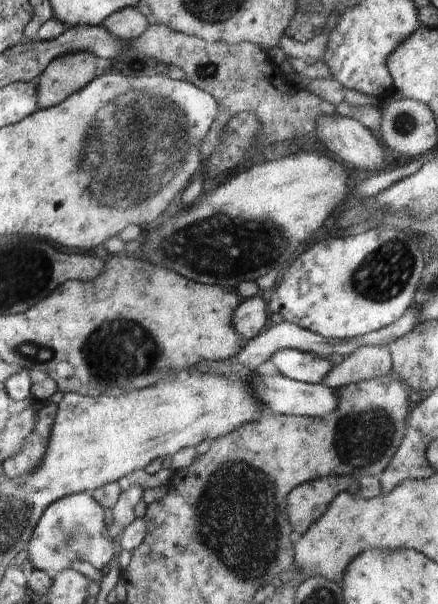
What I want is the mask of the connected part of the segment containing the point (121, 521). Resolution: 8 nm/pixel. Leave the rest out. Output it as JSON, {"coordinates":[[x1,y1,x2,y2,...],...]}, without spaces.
{"coordinates":[[131,484,127,490,120,493,119,499,113,506,114,520,108,525,108,532,113,540,135,519,134,506,143,498,143,492,141,484]]}

